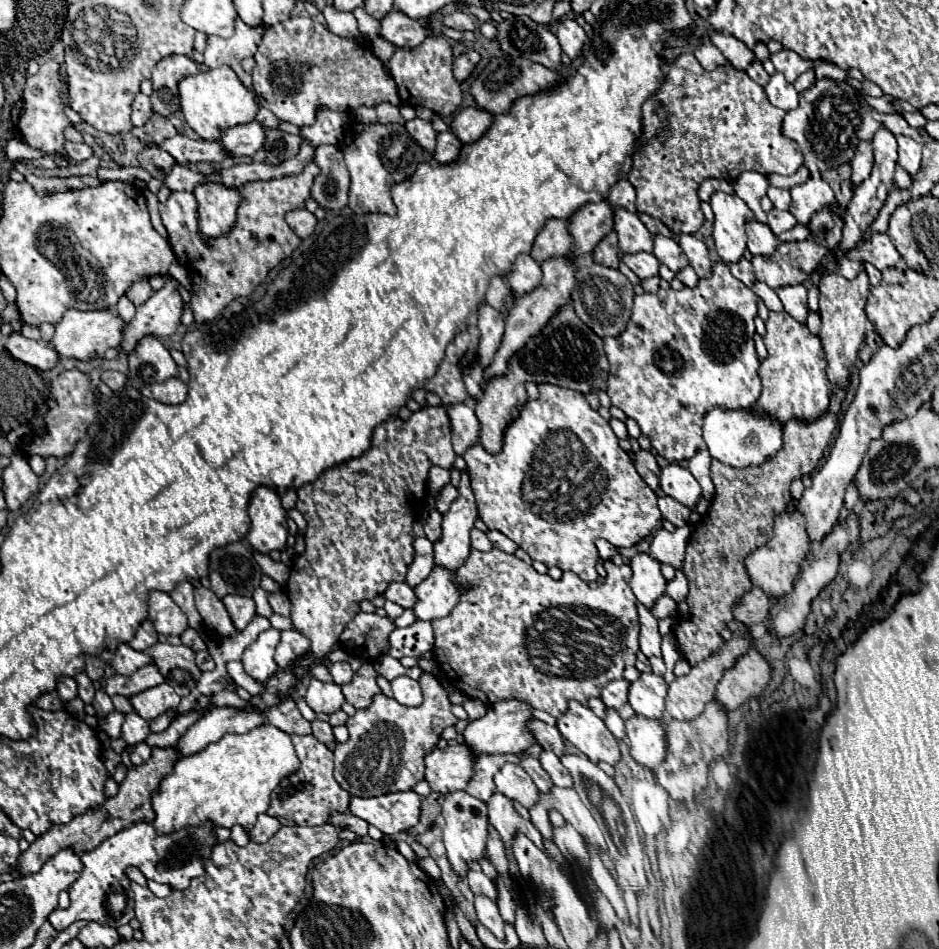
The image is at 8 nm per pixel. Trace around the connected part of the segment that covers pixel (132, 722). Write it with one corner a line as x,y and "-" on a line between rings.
127,713
125,715
125,721
123,721
123,741
127,745
135,745
135,743
145,741
149,733
151,733
149,723
143,717
139,717
137,713

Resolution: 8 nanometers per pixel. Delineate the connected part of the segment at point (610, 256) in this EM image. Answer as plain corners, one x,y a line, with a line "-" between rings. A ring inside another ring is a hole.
611,231
593,249
593,259
595,259
595,263
617,269
619,267
619,253
621,251
619,251
619,245
617,245
617,235
615,235
615,231

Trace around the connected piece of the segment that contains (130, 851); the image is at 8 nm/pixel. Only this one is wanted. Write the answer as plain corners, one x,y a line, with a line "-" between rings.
137,823
131,825
129,829
123,829
121,833
105,839
97,849
83,853
81,861
83,861
83,871
81,877
69,887
69,899
71,905
67,909
53,909
49,915
49,923
53,925
55,931
63,931
69,925
73,925
75,921
95,921
103,927
121,927
127,925
133,917
135,917
135,909
133,909
133,899
127,899
129,895
129,879
125,875
125,867
127,865
137,865
141,863
141,873
145,877
153,877
155,869
161,869
161,879
167,879
167,885
171,885
173,889
187,889
193,877
203,875
203,863
211,857
211,849
213,849
213,827
211,825
203,825
201,829
193,827
193,829
181,829
177,833
171,833
169,837
157,837
157,833
153,833
151,823

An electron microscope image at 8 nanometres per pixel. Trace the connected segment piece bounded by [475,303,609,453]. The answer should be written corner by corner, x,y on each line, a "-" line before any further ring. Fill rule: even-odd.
571,303
559,307
559,311
549,319
549,323
541,329
541,333
531,337
529,343
509,359
507,367
509,367
507,373
489,379
483,397
477,401
475,407
475,415
481,423
479,441
489,453
501,451
503,429
509,421
513,421
513,417
517,417
521,405
525,403
523,383
527,379
537,379
537,385
553,383
581,393
589,393
589,391
597,393
601,389
607,389
609,363
603,351
603,341
597,333
593,333
593,329
589,329
577,317

